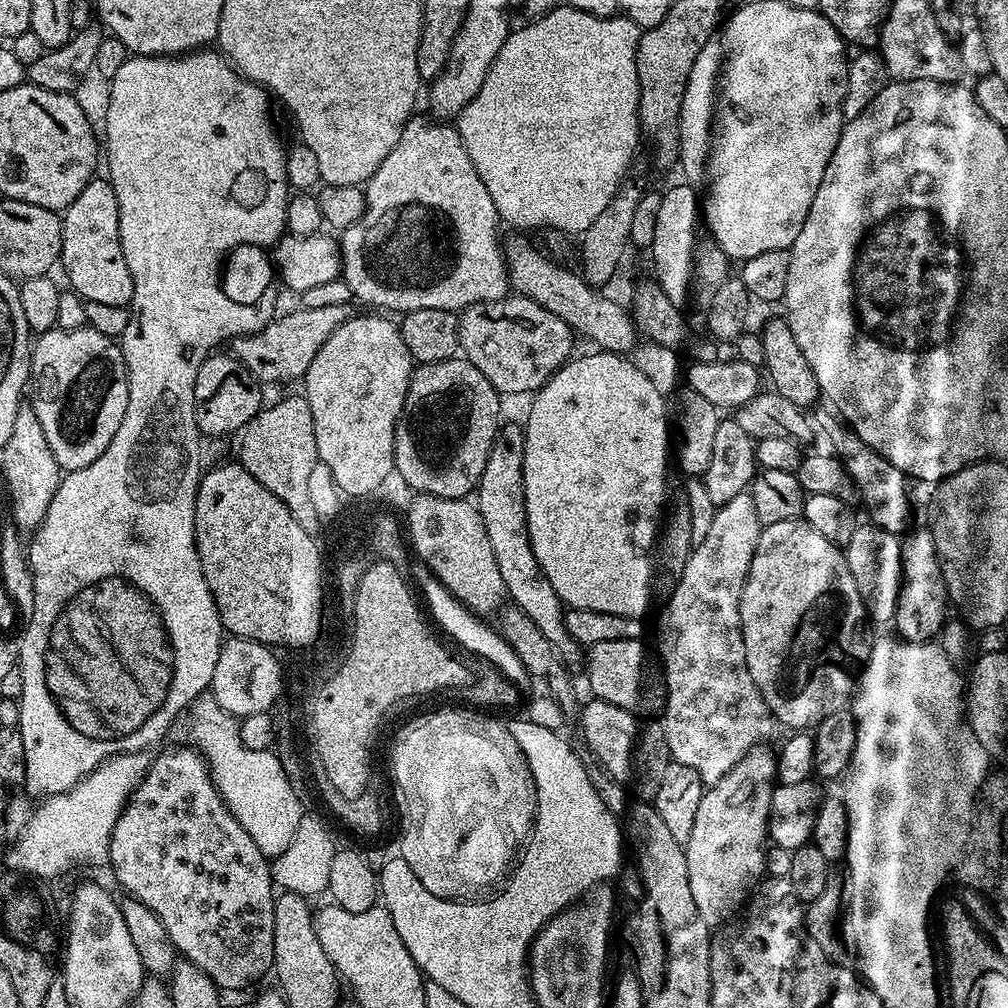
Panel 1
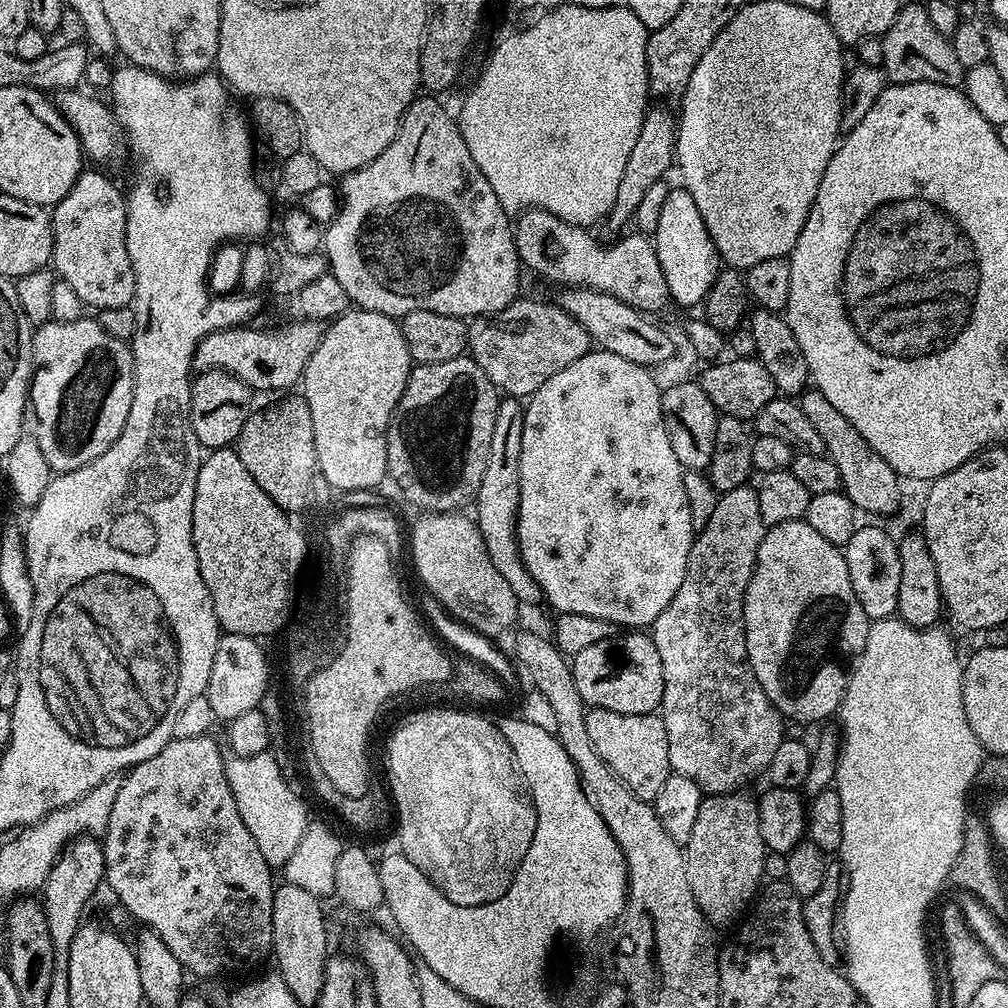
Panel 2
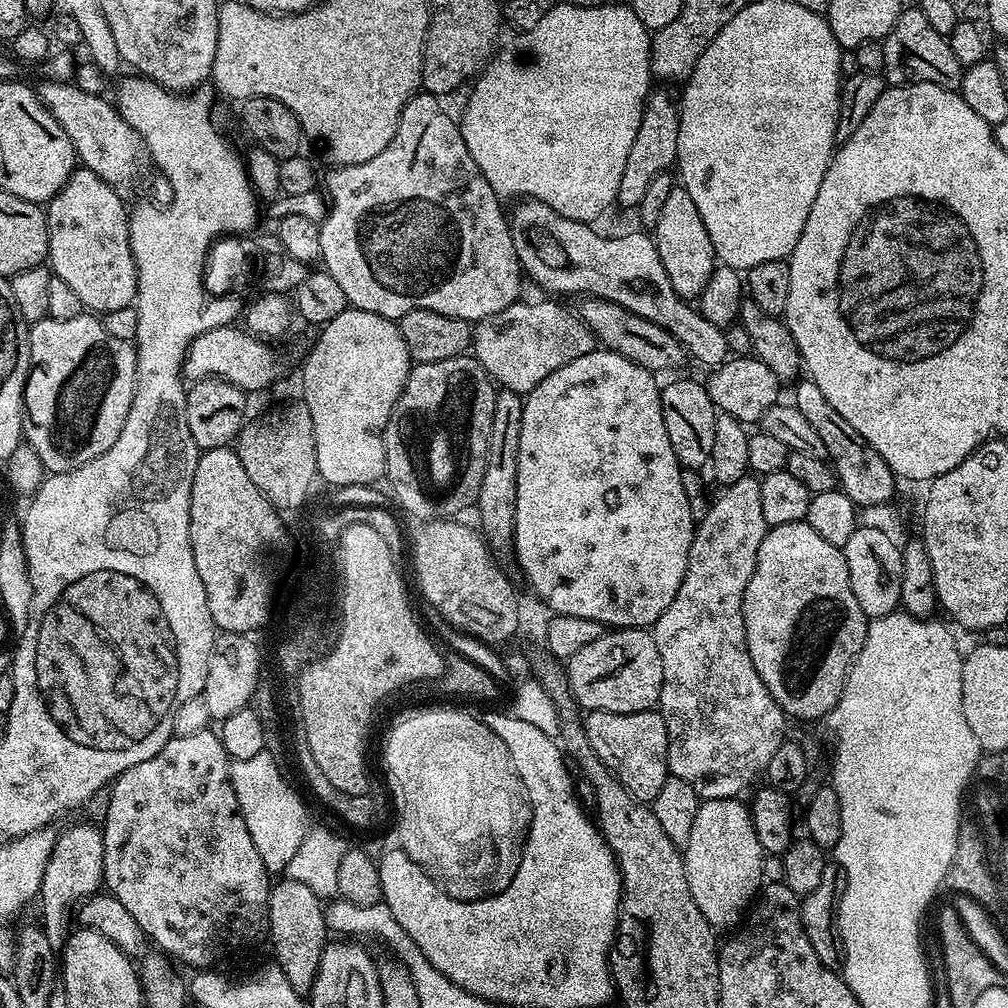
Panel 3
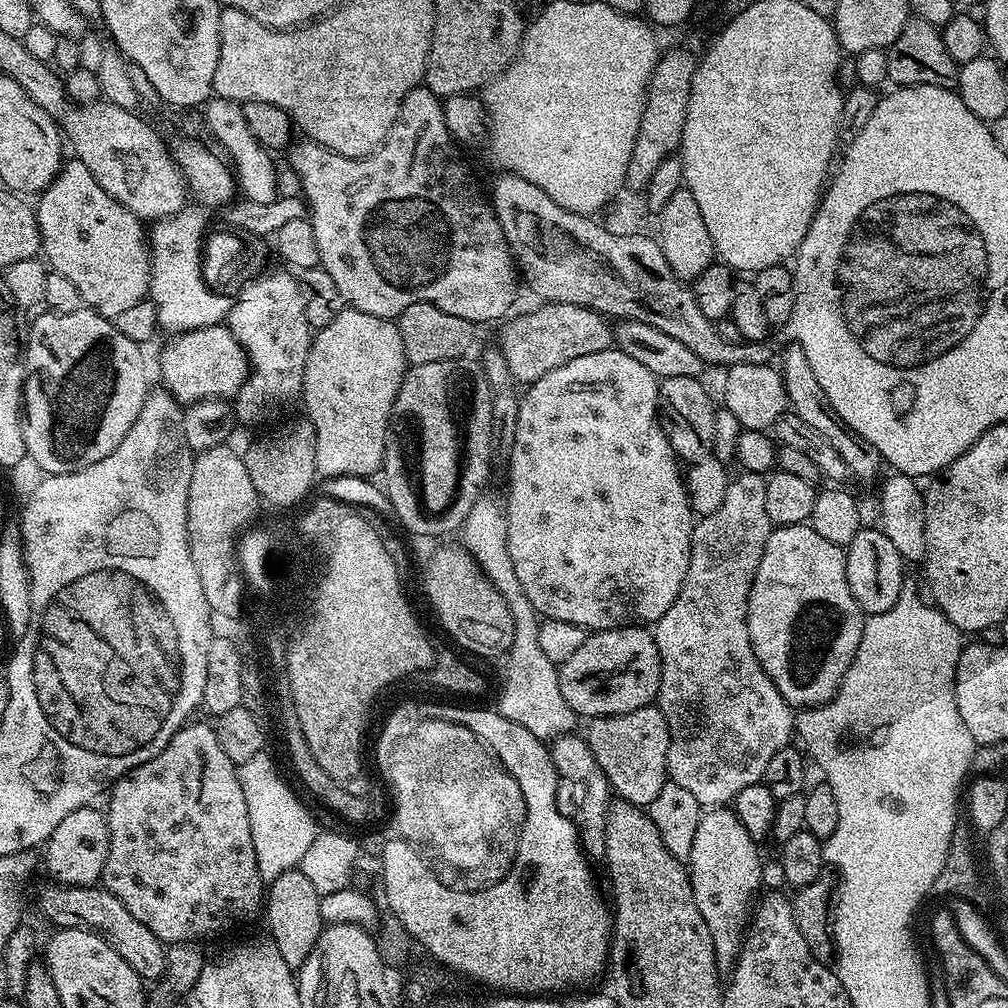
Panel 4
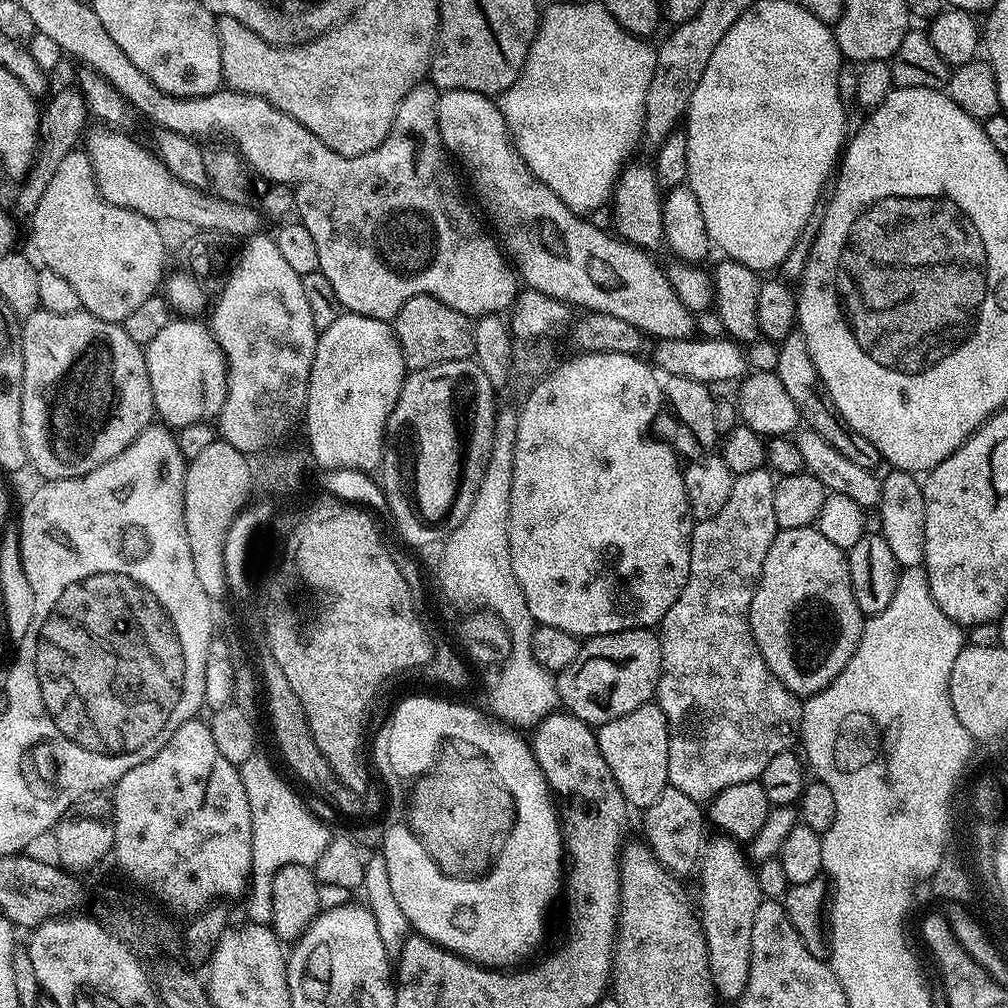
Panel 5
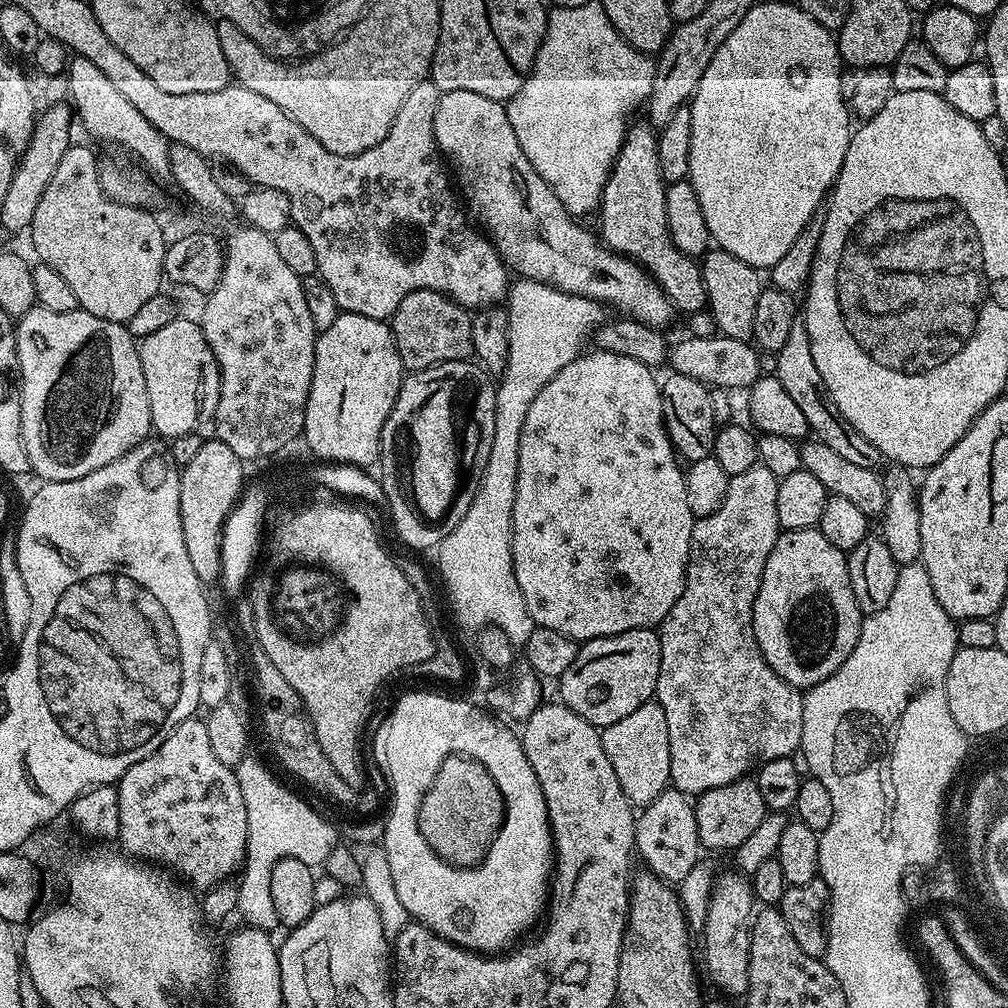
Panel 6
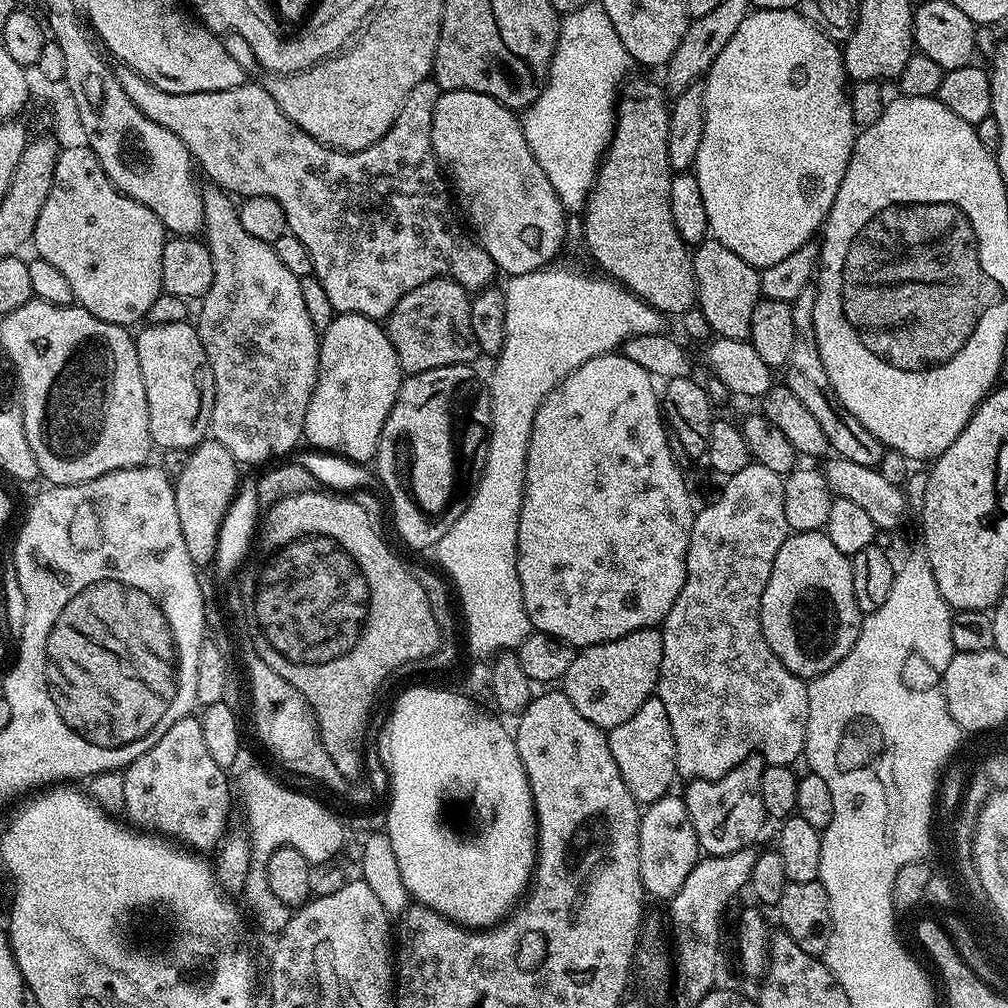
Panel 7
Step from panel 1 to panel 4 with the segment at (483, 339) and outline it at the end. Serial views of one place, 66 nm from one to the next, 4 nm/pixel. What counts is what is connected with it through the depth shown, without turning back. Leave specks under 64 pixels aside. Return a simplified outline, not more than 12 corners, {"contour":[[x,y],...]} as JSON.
{"contour":[[547,302],[513,315],[498,347],[513,381],[613,347],[593,308]]}

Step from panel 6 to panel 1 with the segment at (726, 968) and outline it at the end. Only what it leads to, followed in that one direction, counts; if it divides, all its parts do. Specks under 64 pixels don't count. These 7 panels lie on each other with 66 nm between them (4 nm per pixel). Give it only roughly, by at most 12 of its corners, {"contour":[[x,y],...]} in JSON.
{"contour":[[777,753],[705,787],[683,845],[709,929],[765,875]]}

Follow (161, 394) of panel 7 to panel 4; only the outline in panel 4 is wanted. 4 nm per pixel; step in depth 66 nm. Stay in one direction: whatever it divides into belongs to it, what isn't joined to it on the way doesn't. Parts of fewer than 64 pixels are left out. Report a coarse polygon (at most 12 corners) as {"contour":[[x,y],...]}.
{"contour":[[219,323],[160,352],[178,403],[235,397],[248,356]]}

